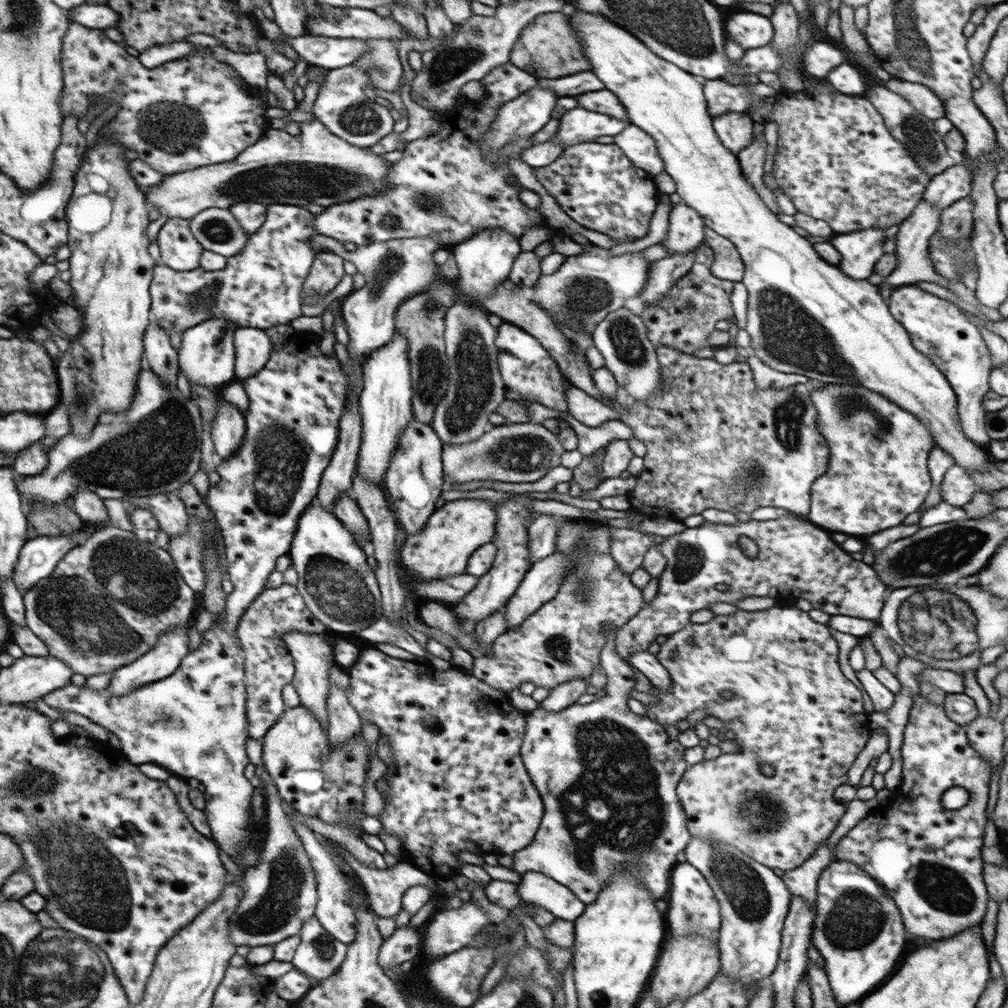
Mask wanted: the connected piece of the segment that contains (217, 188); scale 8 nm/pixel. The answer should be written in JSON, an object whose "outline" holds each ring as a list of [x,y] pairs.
{"outline":[[[313,118],[301,123],[298,136],[288,134],[284,129],[268,128],[260,140],[238,156],[231,163],[221,163],[208,167],[196,168],[192,171],[165,175],[163,181],[148,187],[152,206],[156,206],[162,216],[168,218],[191,219],[208,208],[230,208],[233,204],[256,202],[265,205],[293,204],[306,206],[320,204],[330,207],[356,200],[361,196],[372,196],[388,190],[388,176],[394,164],[384,161],[382,154],[371,152],[369,148],[360,148],[332,134],[318,119]]]}

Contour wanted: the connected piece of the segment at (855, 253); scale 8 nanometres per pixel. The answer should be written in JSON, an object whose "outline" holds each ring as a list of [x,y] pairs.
{"outline":[[[866,228],[834,235],[830,242],[841,254],[837,267],[854,280],[867,279],[884,254],[884,232],[883,228]]]}

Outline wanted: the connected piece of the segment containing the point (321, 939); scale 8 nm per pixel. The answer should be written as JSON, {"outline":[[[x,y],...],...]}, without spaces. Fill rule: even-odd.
{"outline":[[[315,917],[302,925],[298,935],[301,941],[291,960],[293,966],[314,979],[316,984],[326,981],[344,962],[347,944],[332,937]]]}

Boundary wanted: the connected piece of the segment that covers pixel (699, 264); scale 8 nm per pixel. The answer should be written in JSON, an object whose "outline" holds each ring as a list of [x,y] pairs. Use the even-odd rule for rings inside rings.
{"outline":[[[704,244],[695,252],[694,264],[679,278],[665,298],[655,304],[644,304],[641,319],[647,328],[647,337],[657,347],[676,348],[690,355],[695,350],[709,346],[708,337],[718,320],[729,320],[734,316],[730,294],[733,282],[720,280],[711,273],[714,251]]]}

